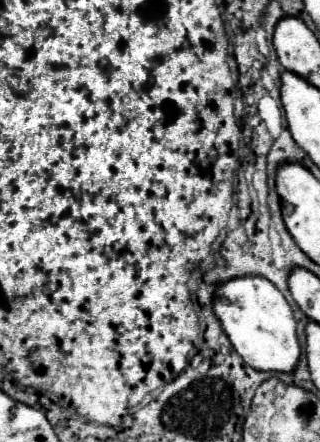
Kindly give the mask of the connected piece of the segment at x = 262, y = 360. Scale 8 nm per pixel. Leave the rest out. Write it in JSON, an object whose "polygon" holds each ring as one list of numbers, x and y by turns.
{"polygon":[[265,277,231,279,217,289,213,309,233,349,249,367,257,371,295,371,301,355,297,341,297,323,291,305,271,281,267,281]]}

